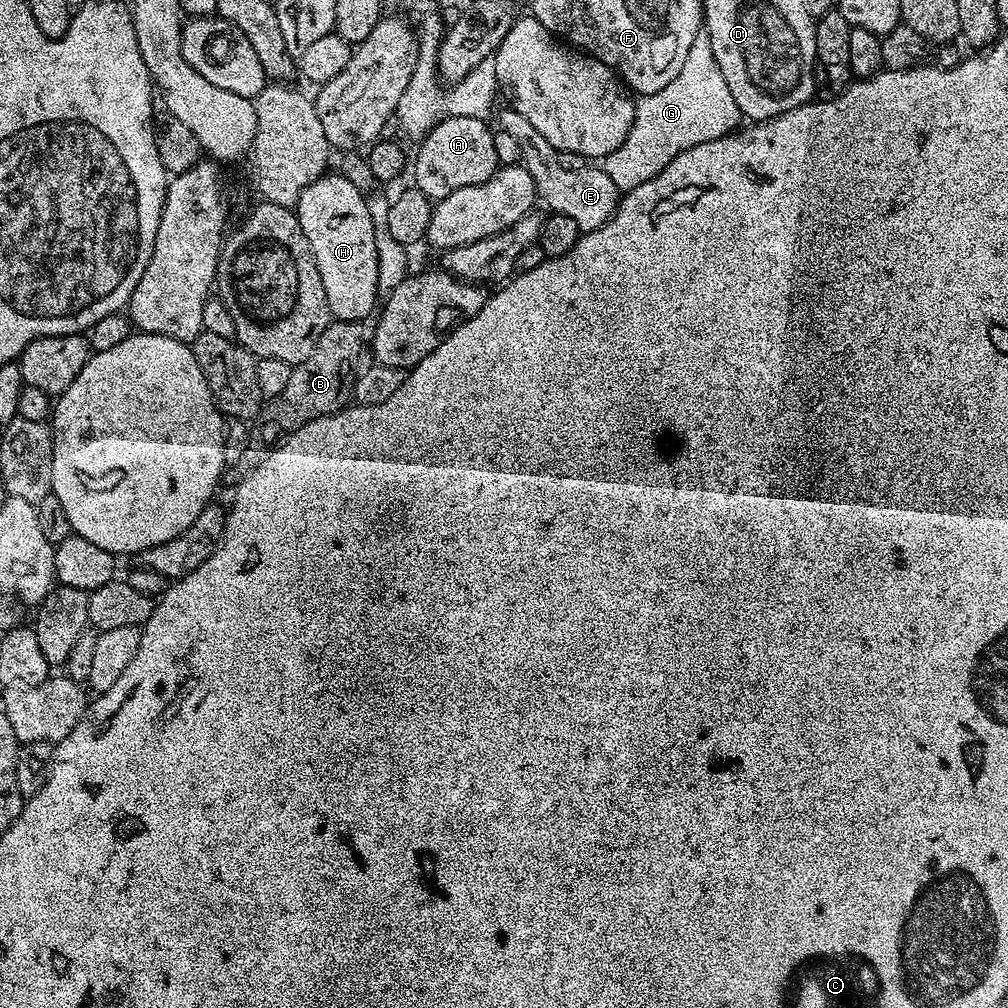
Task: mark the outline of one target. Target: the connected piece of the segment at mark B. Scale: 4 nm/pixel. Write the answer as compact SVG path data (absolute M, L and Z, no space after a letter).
M333 319L332 323L326 326L310 358L306 358L301 364L292 365L290 379L282 389L282 394L267 401L254 417L250 428L252 444L275 445L288 433L297 432L302 426L306 426L306 422L314 422L314 418L329 416L349 407L358 369L361 367L360 351L363 348L365 351L366 348L366 332L360 328L363 327L355 320Z

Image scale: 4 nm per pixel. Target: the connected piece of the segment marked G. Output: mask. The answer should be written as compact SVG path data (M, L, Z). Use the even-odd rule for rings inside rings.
M701 34L690 42L686 62L682 62L682 70L674 74L674 79L662 86L662 90L654 90L654 94L646 94L636 100L634 122L630 126L630 134L626 134L626 142L603 157L602 167L621 193L629 192L642 186L642 182L650 182L654 174L662 174L662 170L666 170L682 150L702 146L702 142L714 142L714 138L737 131L741 120L734 94L730 94L726 78L722 78L722 70L718 70L710 38Z

